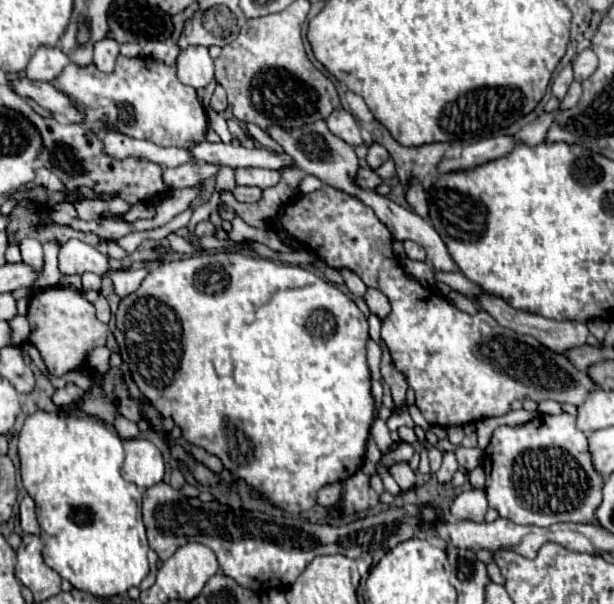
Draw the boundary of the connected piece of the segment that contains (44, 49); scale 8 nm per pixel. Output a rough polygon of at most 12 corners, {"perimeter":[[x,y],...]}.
{"perimeter":[[41,45],[25,73],[33,81],[51,81],[69,57],[59,47]]}

